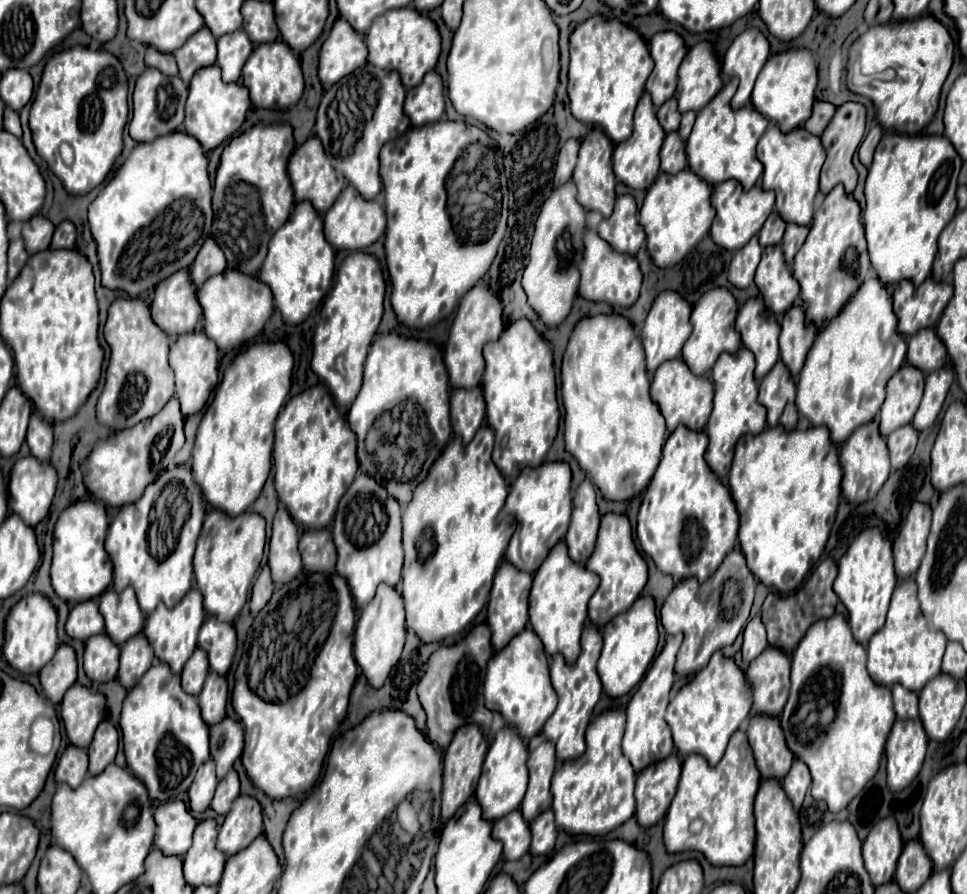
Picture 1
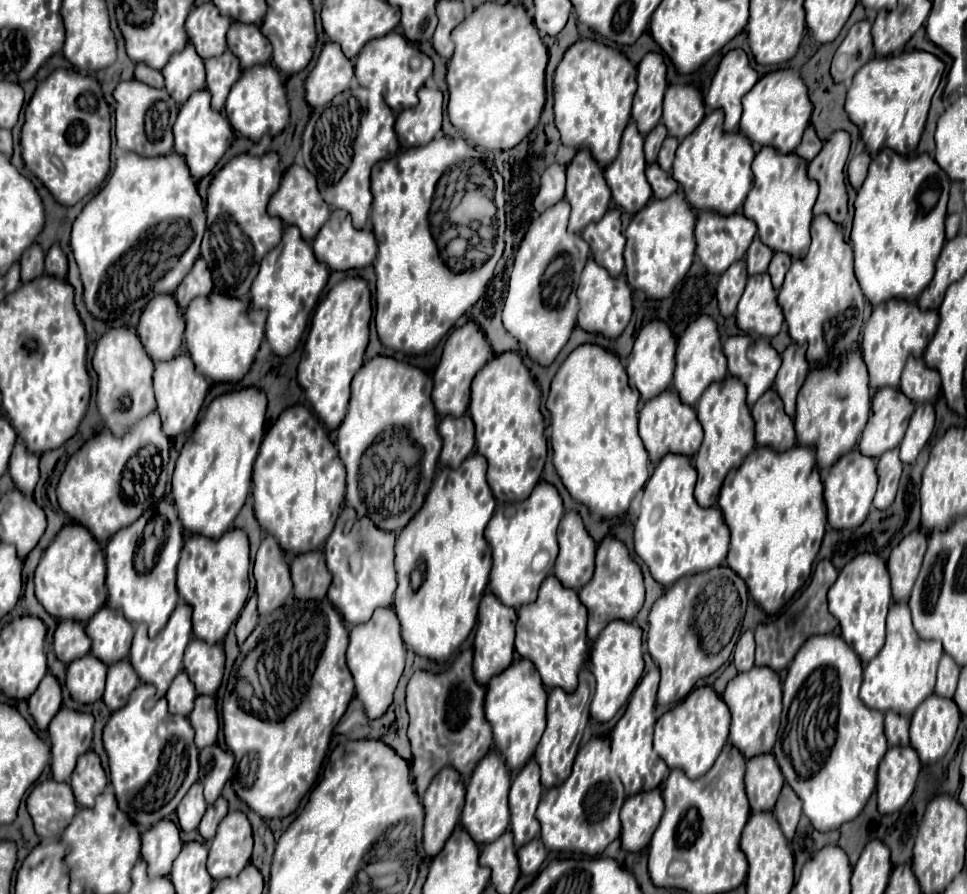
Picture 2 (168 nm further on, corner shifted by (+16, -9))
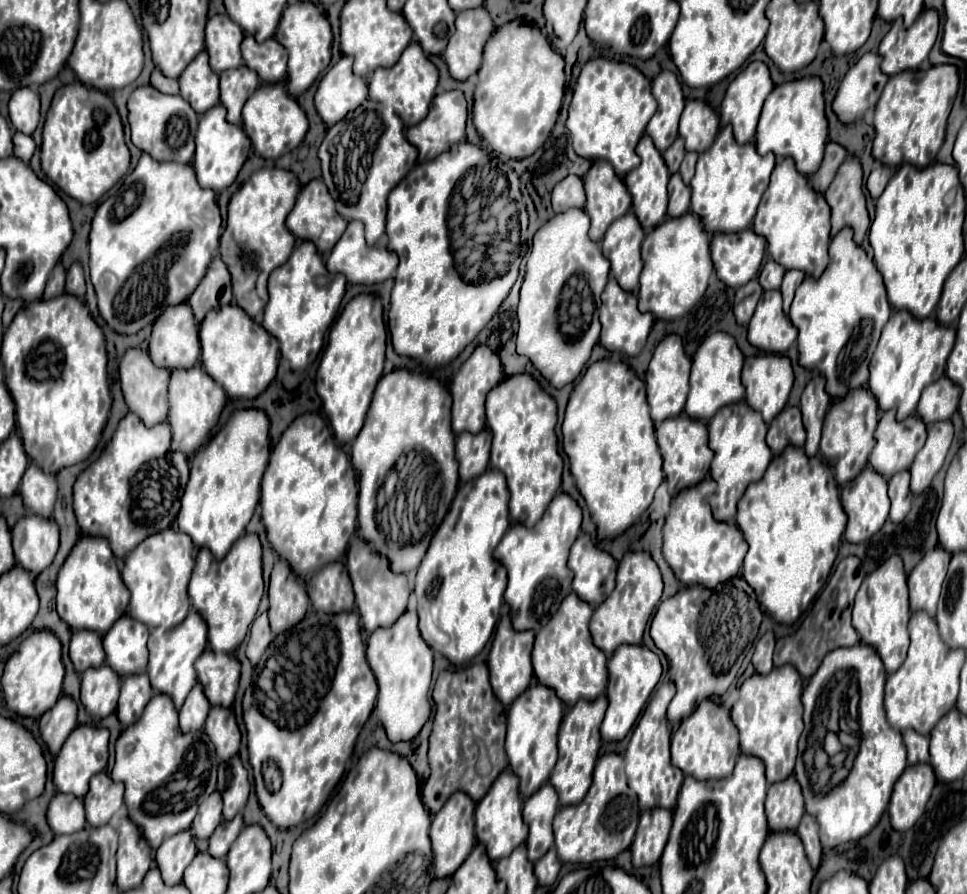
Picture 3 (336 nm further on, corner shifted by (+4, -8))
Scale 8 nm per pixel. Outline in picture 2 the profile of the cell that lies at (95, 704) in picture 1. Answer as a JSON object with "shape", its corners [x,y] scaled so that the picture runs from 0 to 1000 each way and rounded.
{"shape":[[[64,791],[50,813],[54,831],[54,869],[56,874],[72,874],[83,845],[95,833],[97,802]]]}

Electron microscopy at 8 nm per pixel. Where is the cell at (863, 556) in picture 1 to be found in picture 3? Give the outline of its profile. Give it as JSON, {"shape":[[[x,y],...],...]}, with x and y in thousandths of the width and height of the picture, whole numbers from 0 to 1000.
{"shape":[[[920,622],[893,647],[881,680],[881,700],[885,702],[889,716],[893,720],[900,720],[908,729],[918,754],[925,752],[937,736],[937,727],[941,720],[937,705],[939,694],[941,694],[941,678],[939,678],[937,640],[933,626],[929,622]]]}

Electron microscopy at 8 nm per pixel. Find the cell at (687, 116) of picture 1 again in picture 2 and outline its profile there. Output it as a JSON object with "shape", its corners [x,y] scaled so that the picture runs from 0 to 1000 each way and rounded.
{"shape":[[[691,153],[683,167],[683,173],[680,173],[680,185],[687,189],[687,191],[693,191],[695,189],[695,180],[697,180],[697,171],[701,167],[703,158],[701,155],[695,155]]]}

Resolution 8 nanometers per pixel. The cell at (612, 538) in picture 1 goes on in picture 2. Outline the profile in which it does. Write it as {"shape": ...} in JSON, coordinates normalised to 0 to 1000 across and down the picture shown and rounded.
{"shape":[[[627,601],[616,616],[616,643],[612,645],[612,652],[608,652],[608,657],[598,661],[602,677],[608,683],[608,715],[616,717],[620,706],[637,692],[643,695],[656,695],[656,690],[660,688],[660,683],[666,677],[666,645],[662,639],[662,632],[651,623],[649,612],[635,603],[635,601]]]}

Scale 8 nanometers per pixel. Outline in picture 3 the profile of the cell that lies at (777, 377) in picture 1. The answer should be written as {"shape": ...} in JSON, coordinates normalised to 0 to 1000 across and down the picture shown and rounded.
{"shape":[[[813,454],[794,477],[792,494],[800,510],[805,510],[813,499],[829,501],[834,494],[834,481],[829,474],[829,463],[825,454]]]}

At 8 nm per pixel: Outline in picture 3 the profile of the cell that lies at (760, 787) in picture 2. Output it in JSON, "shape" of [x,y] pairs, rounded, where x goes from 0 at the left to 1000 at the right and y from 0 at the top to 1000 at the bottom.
{"shape":[[[811,870],[802,879],[794,879],[792,886],[792,913],[796,928],[819,928],[825,924],[831,911],[831,893],[823,870]]]}

